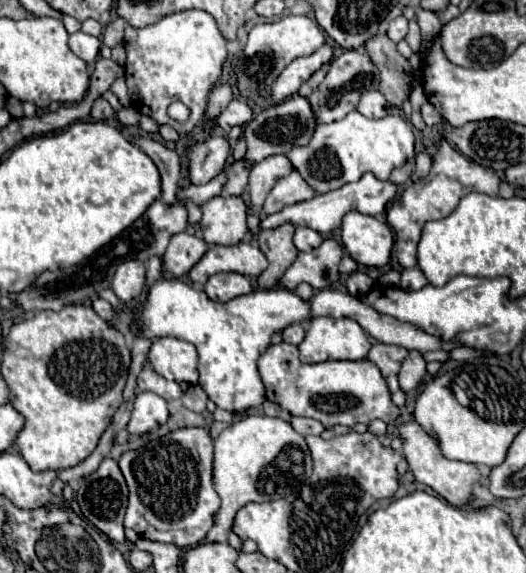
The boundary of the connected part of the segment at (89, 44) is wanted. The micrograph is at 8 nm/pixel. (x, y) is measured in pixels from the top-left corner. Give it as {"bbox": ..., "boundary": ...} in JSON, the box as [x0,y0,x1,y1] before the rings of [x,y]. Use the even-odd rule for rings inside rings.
{"bbox":[70,31,100,63],"boundary":[[[82,31],[70,35],[70,49],[86,63],[92,63],[98,59],[98,49],[100,49],[100,39],[86,35]]]}

